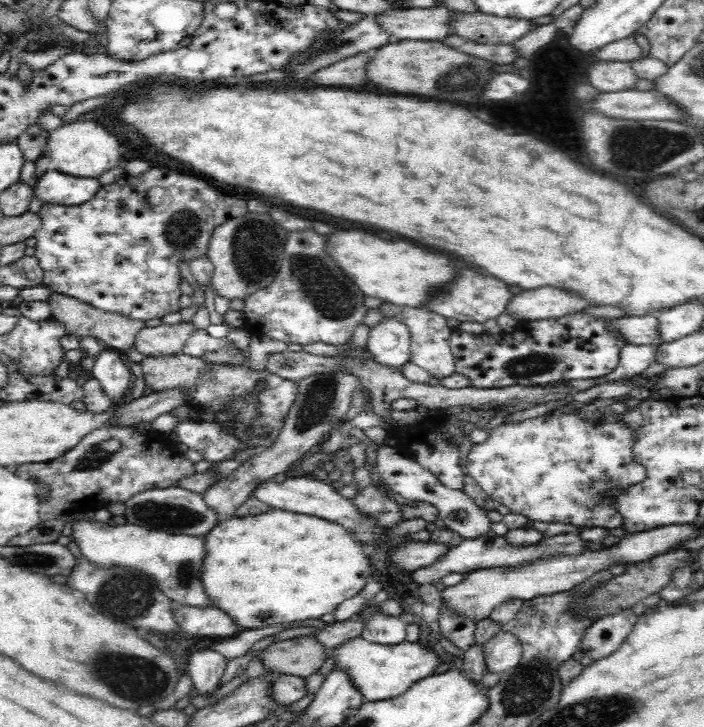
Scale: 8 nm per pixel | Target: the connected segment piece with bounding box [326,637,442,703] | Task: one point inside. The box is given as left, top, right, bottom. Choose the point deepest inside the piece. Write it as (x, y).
(381, 672)

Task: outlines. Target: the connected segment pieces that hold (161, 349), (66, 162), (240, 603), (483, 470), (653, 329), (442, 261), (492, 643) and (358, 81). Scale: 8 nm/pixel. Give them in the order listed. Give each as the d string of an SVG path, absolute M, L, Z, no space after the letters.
M191 322L157 327L144 327L136 335L133 346L144 356L180 354L193 331Z
M95 119L76 120L64 123L50 133L49 156L55 170L77 178L98 179L104 172L120 164L120 144L118 140Z
M272 509L264 514L256 516L232 516L223 521L218 521L216 526L204 537L208 556L203 558L203 589L212 594L212 602L216 602L216 608L220 608L228 617L234 618L234 623L240 626L240 629L254 630L265 626L272 626L281 623L296 623L297 621L306 621L309 619L320 619L325 614L334 614L337 607L358 594L369 580L372 580L370 561L368 561L367 552L364 551L364 544L356 539L350 531L346 530L339 523L328 522L322 517L316 517L307 514L296 514L286 510Z
M598 410L592 418L578 418L574 412L566 416L538 416L534 420L504 424L498 421L498 430L482 444L474 444L466 456L464 469L480 485L480 488L511 513L521 514L538 522L562 522L581 528L600 526L618 528L623 525L622 515L615 508L616 496L643 481L646 468L633 460L635 431L620 422L612 410Z
M656 312L646 316L628 316L612 319L611 326L626 342L635 345L654 345L662 342L659 336L659 324Z
M342 230L328 234L328 254L364 296L396 306L422 308L430 294L454 276L454 262L442 254L416 248L406 242L386 242L366 232Z
M498 632L489 642L482 646L488 671L500 675L506 670L518 666L522 645L518 637L508 632Z
M373 52L358 53L348 56L320 69L309 77L309 82L316 86L361 86L366 84L366 63Z

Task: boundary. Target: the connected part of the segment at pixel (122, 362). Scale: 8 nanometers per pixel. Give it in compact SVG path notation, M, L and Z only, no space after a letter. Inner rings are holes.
M107 348L94 358L92 376L100 381L102 389L114 405L130 393L132 374L123 353Z

